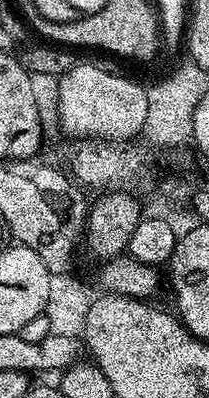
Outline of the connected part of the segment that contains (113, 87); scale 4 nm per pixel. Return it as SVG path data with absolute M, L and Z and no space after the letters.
M77 61L76 66L61 75L56 86L56 114L60 117L60 126L69 130L76 140L124 140L139 135L146 124L147 89L138 83L123 78L120 74L111 74L92 62Z

